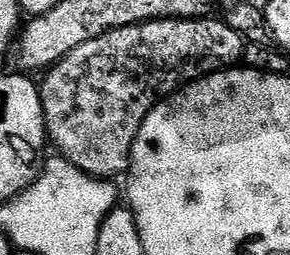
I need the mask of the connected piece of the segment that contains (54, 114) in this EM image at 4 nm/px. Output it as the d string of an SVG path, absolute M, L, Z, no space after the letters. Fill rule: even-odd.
M214 17L204 19L152 19L146 23L136 23L130 27L111 29L91 41L83 41L75 49L71 49L44 72L45 80L40 80L39 90L41 93L41 104L43 105L43 117L45 118L45 133L50 144L57 146L56 154L66 159L71 165L75 165L83 173L92 175L93 178L102 181L116 180L116 175L124 176L129 170L129 154L133 152L133 142L137 139L137 130L140 129L149 110L154 107L162 97L168 97L178 89L206 76L212 75L214 71L236 67L242 62L245 54L246 40L235 29L231 29L228 22L221 23Z

